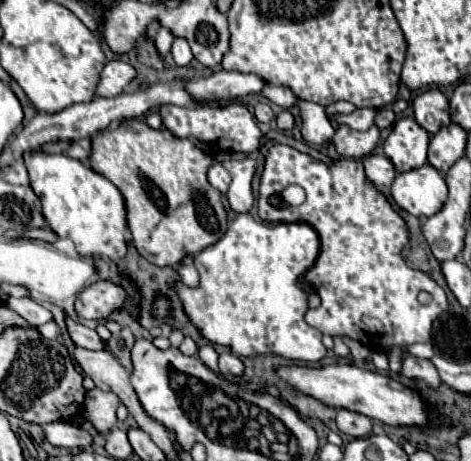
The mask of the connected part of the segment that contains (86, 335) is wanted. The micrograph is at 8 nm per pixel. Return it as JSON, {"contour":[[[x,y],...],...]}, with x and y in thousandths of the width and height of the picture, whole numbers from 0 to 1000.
{"contour":[[[146,688],[138,692],[138,705],[142,705],[142,718],[146,718],[146,727],[151,727],[151,735],[159,740],[163,753],[197,757],[197,761],[214,761],[214,757],[223,757],[223,744],[219,744],[214,731],[202,722],[202,714],[163,705],[159,696],[146,696]]]}

